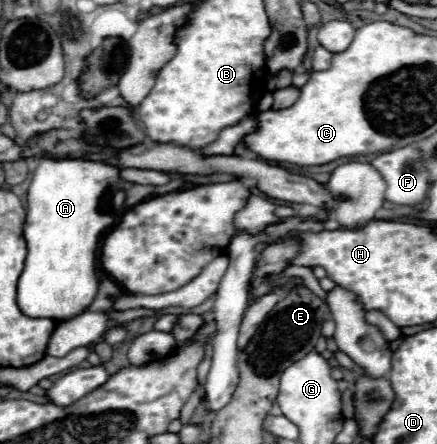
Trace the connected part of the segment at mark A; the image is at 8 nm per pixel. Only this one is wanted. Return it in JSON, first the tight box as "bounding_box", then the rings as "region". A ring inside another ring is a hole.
{"bounding_box":[18,158,124,322],"region":[[[40,158],[28,190],[28,216],[24,224],[24,238],[28,244],[28,254],[24,260],[24,270],[18,278],[18,308],[28,318],[50,318],[56,322],[68,322],[94,302],[98,294],[96,278],[96,254],[98,242],[104,232],[114,224],[118,212],[124,208],[124,192],[120,188],[120,168],[90,162],[90,160],[54,160]]]}

